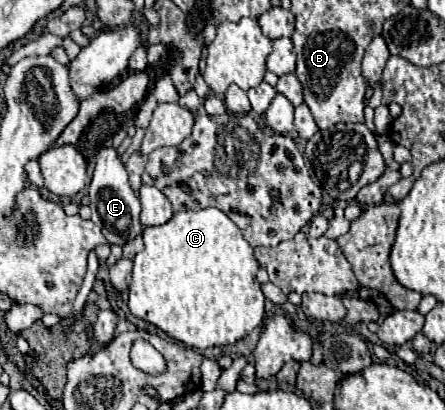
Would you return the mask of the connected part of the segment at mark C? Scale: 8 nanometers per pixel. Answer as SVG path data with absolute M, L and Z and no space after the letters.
M221 209L175 213L165 225L145 227L143 241L143 251L133 259L131 315L195 349L233 345L261 325L265 295L255 281L259 263L241 229Z

